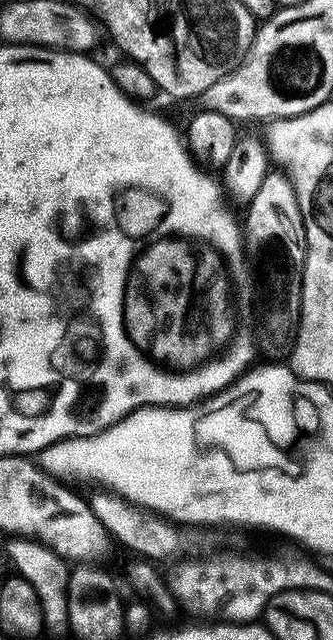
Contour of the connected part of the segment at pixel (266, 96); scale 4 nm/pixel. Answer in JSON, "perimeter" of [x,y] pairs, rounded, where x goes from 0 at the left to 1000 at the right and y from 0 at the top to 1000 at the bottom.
{"perimeter":[[[760,59],[721,103],[601,148],[601,169],[628,175],[667,177],[712,192],[754,186],[817,189],[898,181],[892,173],[880,173],[880,167],[892,167],[892,153],[874,145],[850,148],[826,139],[814,127],[814,98],[847,83],[838,73],[772,73],[772,63]]]}

